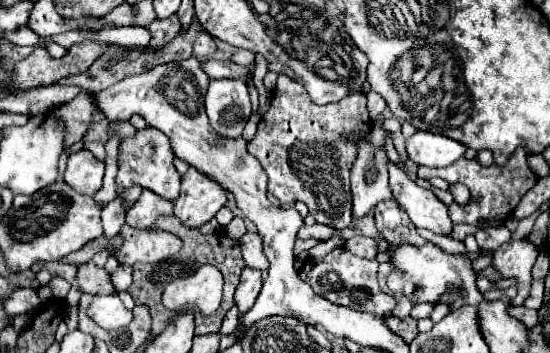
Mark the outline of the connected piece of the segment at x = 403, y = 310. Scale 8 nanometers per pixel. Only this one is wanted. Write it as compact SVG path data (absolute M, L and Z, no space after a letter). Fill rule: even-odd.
M397 293L395 297L399 299L399 307L393 311L393 315L397 315L397 317L409 317L411 315L411 309L415 307L415 303L409 301L403 293Z

